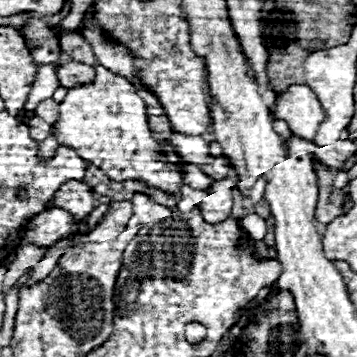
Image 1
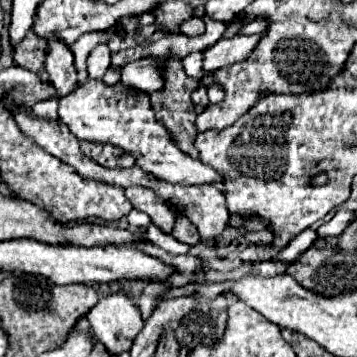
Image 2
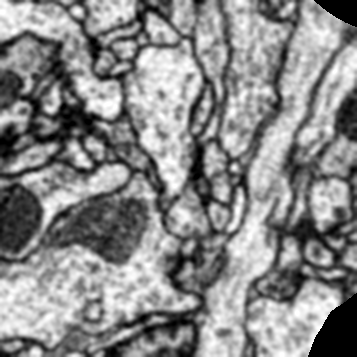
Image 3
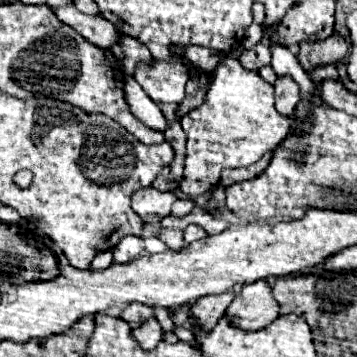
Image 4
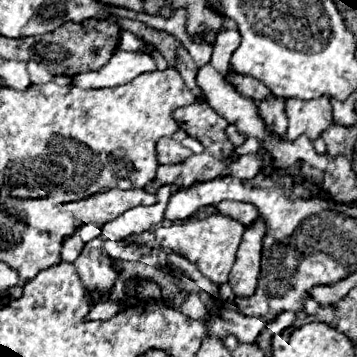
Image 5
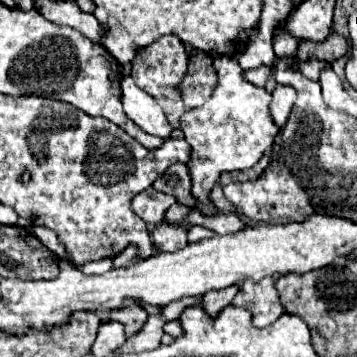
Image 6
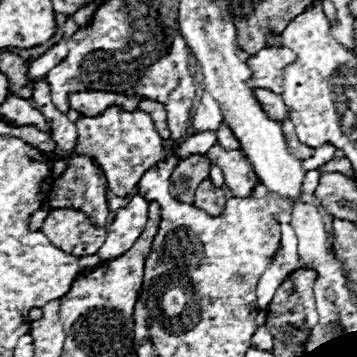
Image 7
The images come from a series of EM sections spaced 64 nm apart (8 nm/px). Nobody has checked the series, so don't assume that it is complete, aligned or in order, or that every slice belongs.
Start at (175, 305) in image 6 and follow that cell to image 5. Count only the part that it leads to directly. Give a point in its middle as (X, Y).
(247, 84)

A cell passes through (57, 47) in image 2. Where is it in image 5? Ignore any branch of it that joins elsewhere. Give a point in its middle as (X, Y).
(243, 278)

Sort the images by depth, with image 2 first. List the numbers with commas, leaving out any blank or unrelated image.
2, 3, 1, 4, 6, 7, 5

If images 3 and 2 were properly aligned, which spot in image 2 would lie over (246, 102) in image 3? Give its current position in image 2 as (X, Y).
(76, 192)

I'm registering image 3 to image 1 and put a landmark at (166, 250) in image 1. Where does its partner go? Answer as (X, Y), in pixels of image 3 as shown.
(116, 227)

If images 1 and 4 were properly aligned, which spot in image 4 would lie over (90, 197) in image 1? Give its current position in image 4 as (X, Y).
(165, 101)

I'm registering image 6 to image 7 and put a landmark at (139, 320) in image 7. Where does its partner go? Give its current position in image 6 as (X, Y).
(52, 104)

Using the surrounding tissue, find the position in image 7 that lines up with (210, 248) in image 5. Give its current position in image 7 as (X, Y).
(118, 143)

